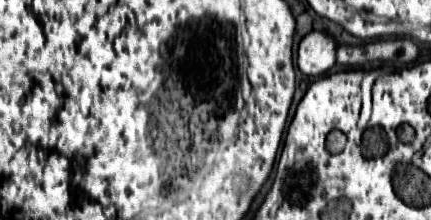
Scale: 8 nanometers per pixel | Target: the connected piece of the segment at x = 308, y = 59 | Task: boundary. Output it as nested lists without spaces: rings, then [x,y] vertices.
[[[323,32],[307,34],[297,50],[297,66],[307,76],[323,76],[335,64],[335,40]]]

